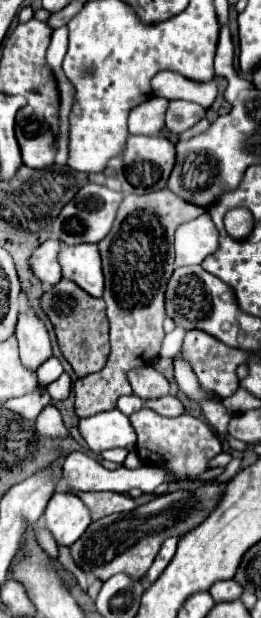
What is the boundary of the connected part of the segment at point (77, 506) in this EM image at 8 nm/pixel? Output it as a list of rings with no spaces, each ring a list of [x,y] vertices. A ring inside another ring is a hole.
[[[54,493],[44,511],[44,523],[56,543],[72,545],[90,525],[90,511],[74,493]]]

